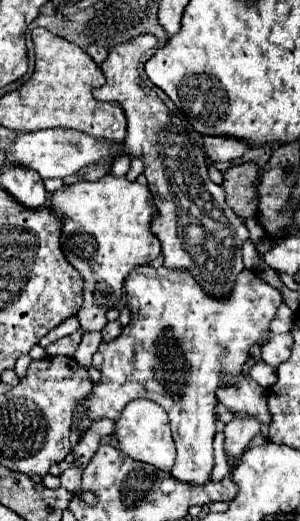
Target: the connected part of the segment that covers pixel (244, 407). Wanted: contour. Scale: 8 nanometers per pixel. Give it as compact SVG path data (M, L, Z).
M241 375L235 385L219 389L217 399L233 413L247 413L263 425L271 423L271 413L267 409L267 389L263 389L249 377Z

